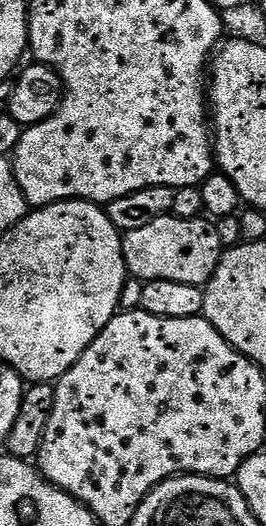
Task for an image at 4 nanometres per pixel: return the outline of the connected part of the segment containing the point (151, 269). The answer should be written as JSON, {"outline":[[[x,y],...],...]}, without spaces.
{"outline":[[[167,216],[152,220],[145,228],[125,231],[122,251],[127,271],[143,283],[176,280],[180,284],[205,287],[216,272],[224,253],[222,231],[213,221],[201,218]]]}

